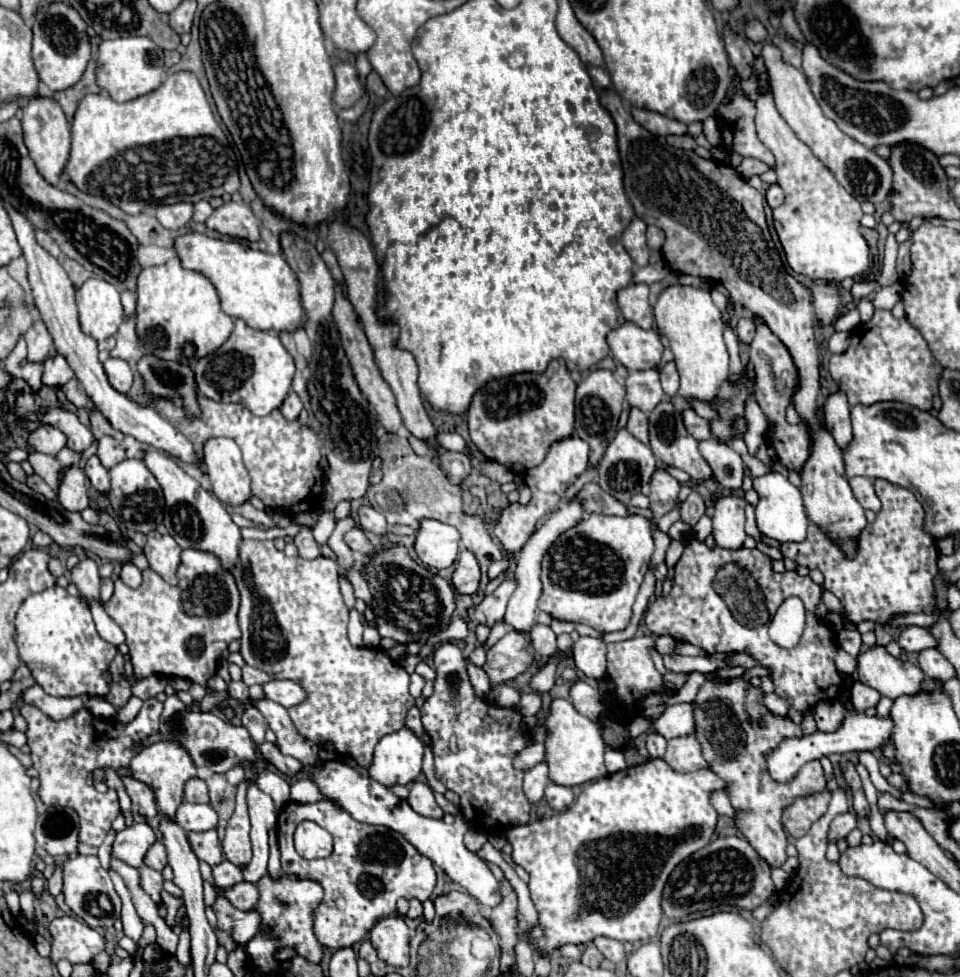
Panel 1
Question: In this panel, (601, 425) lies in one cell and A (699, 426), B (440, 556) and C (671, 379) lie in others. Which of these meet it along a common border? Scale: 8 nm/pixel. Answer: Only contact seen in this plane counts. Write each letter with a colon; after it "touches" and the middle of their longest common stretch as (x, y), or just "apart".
A: apart
B: apart
C: apart

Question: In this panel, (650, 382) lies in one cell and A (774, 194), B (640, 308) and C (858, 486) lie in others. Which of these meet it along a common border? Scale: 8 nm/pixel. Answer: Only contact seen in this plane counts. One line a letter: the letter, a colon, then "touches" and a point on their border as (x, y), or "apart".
A: apart
B: apart
C: apart

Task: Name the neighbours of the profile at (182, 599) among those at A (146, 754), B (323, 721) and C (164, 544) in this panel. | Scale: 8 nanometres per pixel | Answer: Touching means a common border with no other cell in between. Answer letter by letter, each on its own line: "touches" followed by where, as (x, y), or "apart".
A: apart
B: touches (239, 603)
C: touches (176, 571)

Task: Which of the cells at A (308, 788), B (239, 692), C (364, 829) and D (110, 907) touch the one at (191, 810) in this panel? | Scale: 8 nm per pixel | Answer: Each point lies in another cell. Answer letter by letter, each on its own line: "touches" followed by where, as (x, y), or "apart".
A: apart
B: apart
C: apart
D: apart

